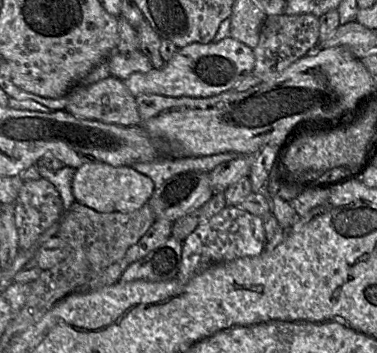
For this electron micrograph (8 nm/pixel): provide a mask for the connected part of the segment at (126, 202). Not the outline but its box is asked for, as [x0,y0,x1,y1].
[72,163,155,213]

